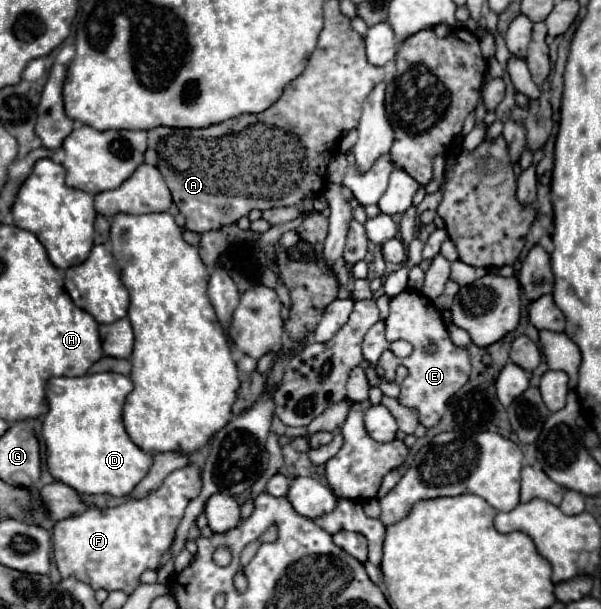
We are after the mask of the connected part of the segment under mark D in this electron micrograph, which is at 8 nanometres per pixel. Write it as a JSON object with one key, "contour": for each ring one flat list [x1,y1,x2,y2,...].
{"contour":[[100,372,100,374,84,374,78,378,50,378,46,386,46,396,50,410,44,418,42,438,46,442,46,462,50,474,72,486,82,494,110,494,110,496,128,496,134,486,148,474,152,466,152,454,138,448,124,430,122,422,122,406,126,396,132,392,132,380,124,374,116,372]]}

